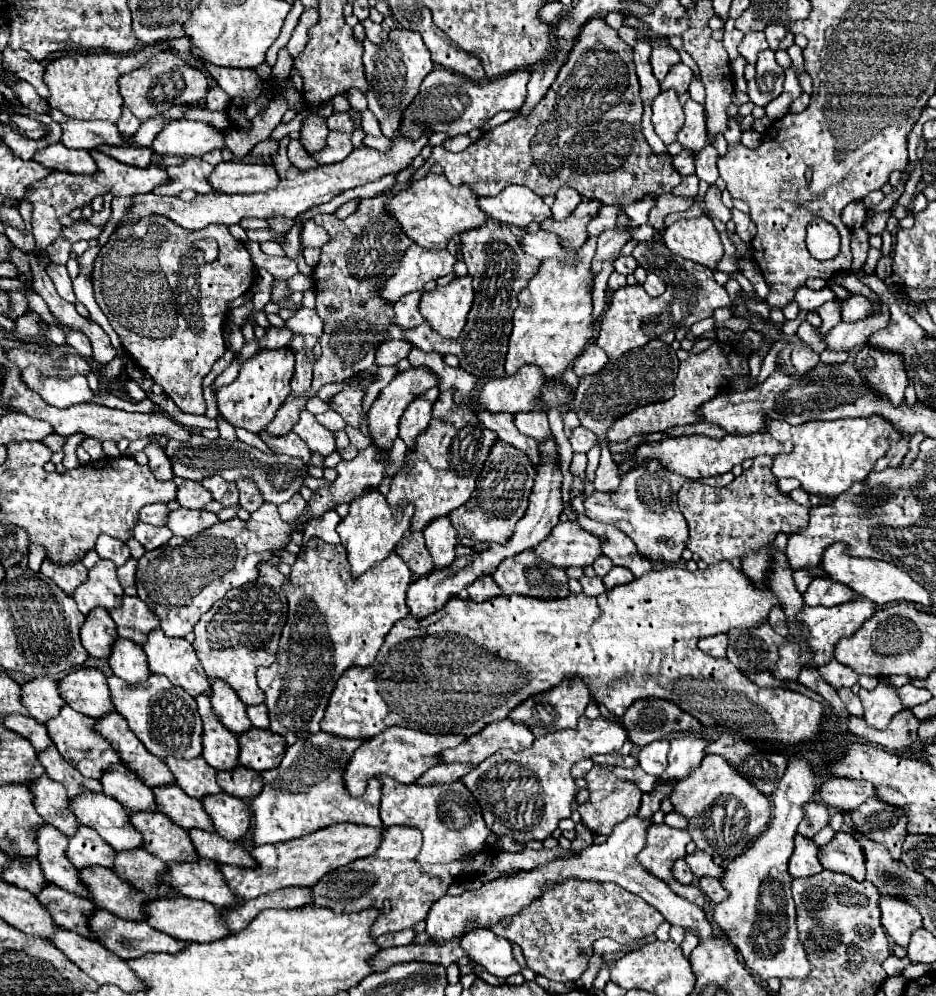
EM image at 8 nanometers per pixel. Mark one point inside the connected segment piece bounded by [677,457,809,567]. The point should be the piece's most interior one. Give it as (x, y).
(749, 513)

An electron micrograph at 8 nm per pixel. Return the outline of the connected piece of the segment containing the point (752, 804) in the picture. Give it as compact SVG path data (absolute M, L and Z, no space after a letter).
M719 755L703 757L703 761L691 769L689 777L675 783L671 803L675 811L689 819L689 833L697 849L709 855L721 855L725 861L743 853L771 819L767 797Z

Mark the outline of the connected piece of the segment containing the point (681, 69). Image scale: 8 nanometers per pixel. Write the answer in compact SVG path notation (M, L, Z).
M677 63L669 69L667 77L661 83L661 89L675 89L679 95L683 95L687 91L691 79L693 79L693 71L687 65Z

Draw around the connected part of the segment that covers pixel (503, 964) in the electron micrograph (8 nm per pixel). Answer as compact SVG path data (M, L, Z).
M479 927L467 933L461 939L461 945L475 965L487 969L495 977L507 979L509 975L515 975L521 971L517 959L513 957L511 943L503 937L497 937L489 929Z

